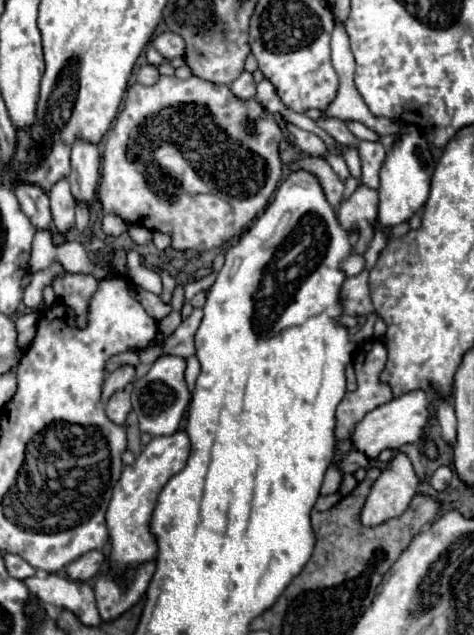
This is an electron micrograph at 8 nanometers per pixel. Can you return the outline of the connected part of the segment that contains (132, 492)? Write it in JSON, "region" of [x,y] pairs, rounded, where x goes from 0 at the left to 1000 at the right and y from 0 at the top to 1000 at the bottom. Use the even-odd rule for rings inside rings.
{"region":[[[369,680],[361,687],[335,687],[323,690],[293,721],[259,737],[259,746],[251,759],[238,769],[238,784],[226,800],[222,819],[230,831],[230,847],[234,847],[234,879],[230,879],[230,901],[238,907],[255,907],[268,894],[285,894],[302,885],[319,885],[331,872],[331,854],[323,841],[314,838],[314,819],[331,791],[335,775],[344,765],[357,759],[361,750],[382,743],[395,728],[395,683],[390,680]]]}

